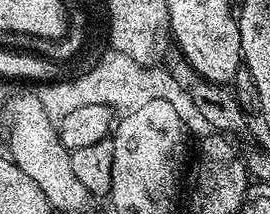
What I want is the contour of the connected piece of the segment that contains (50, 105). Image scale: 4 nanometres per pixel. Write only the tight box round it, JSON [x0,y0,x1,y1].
[36,48,214,140]

